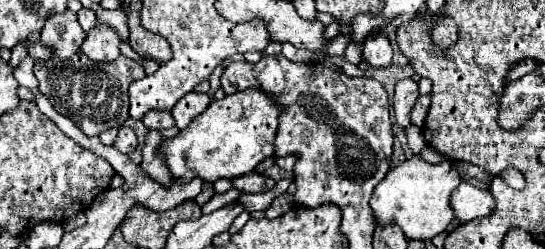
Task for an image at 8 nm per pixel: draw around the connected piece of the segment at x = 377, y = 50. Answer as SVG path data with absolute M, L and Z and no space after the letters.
M373 34L363 44L363 60L375 68L385 68L391 64L393 48L385 34Z

